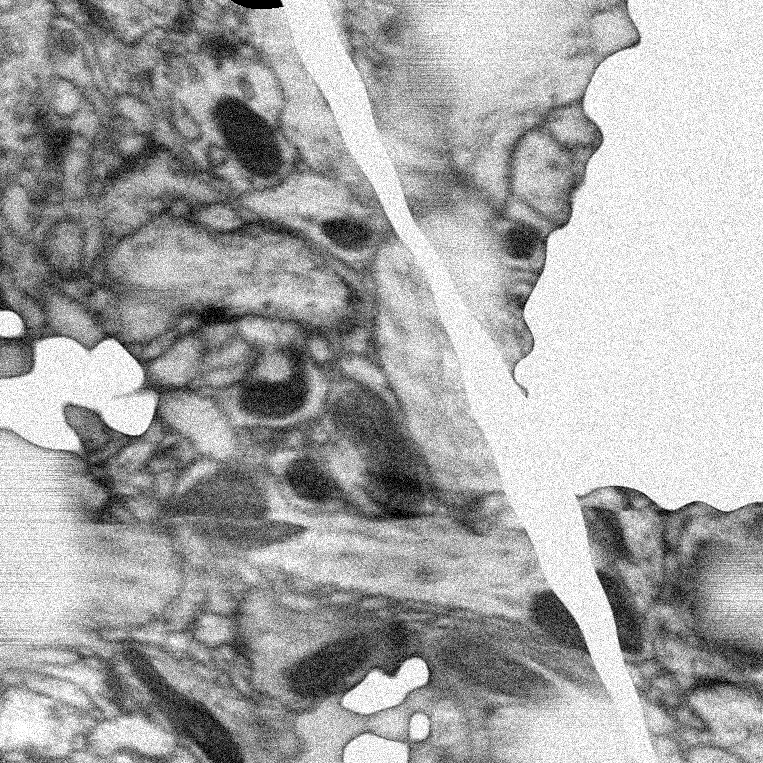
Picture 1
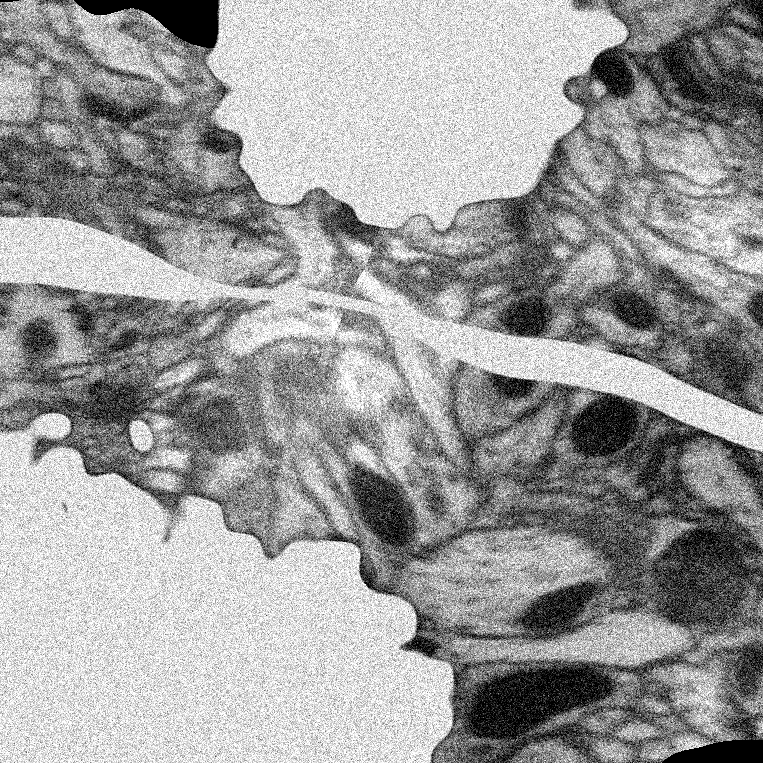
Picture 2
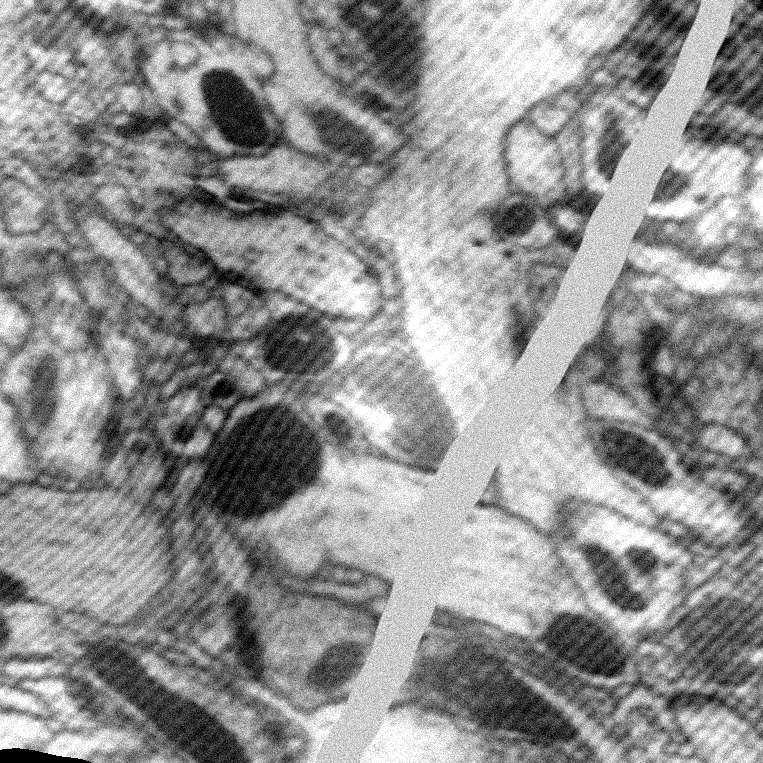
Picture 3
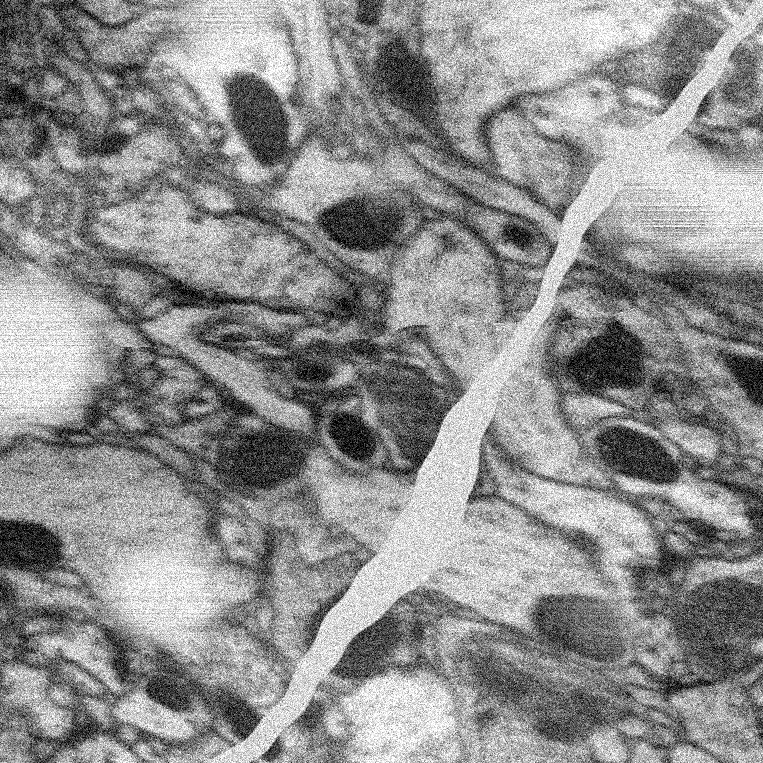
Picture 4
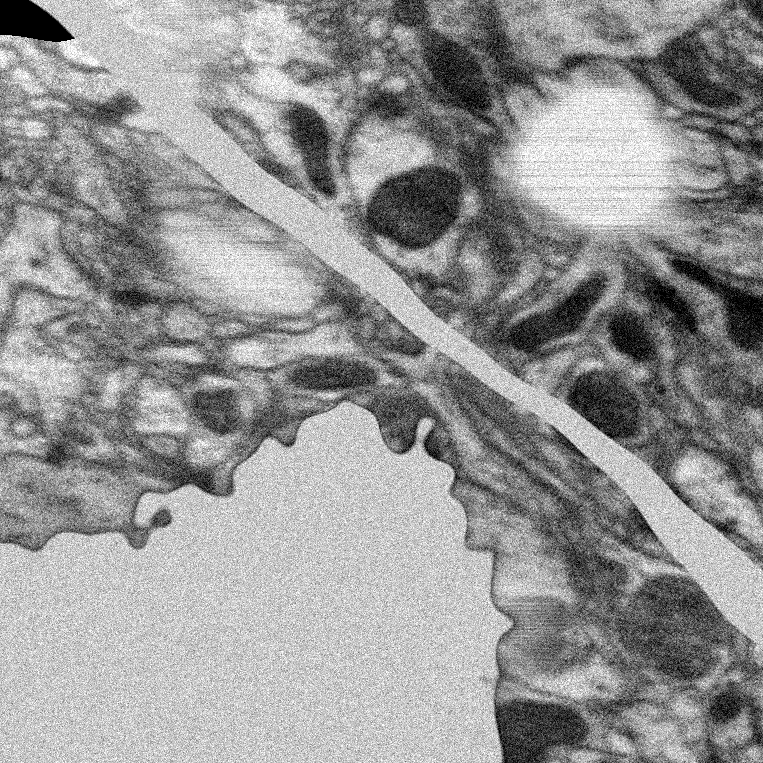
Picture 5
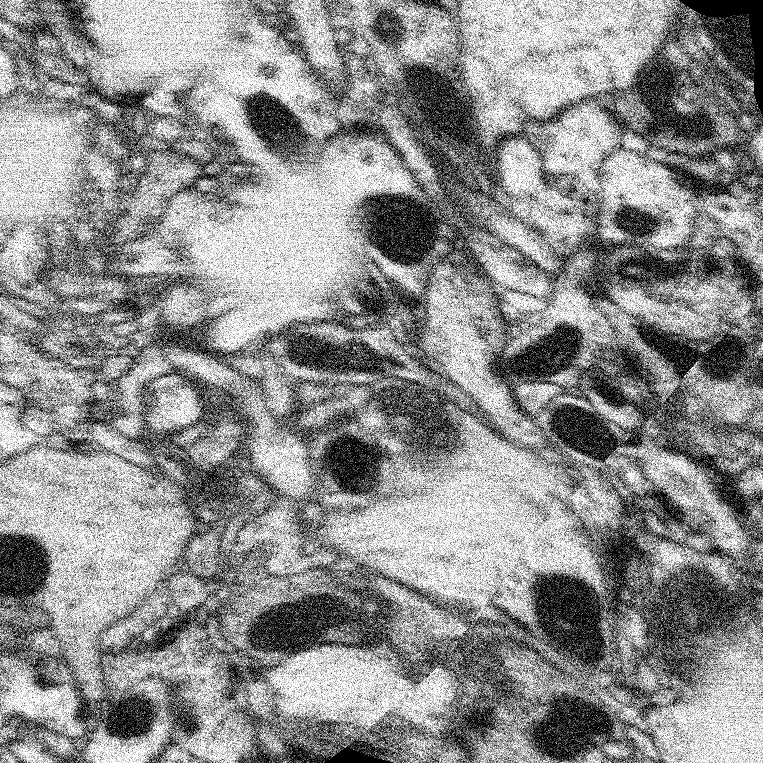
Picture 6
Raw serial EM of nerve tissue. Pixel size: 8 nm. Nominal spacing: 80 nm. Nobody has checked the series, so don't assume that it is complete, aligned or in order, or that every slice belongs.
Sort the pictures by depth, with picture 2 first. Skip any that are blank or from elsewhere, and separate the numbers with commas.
2, 5, 6, 4, 1, 3

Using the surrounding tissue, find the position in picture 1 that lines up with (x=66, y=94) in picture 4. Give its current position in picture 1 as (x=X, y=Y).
(x=78, y=113)

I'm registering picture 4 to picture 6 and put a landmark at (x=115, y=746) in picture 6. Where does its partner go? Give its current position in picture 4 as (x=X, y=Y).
(x=156, y=712)

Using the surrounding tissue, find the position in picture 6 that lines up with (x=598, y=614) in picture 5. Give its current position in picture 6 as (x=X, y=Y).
(x=626, y=604)

